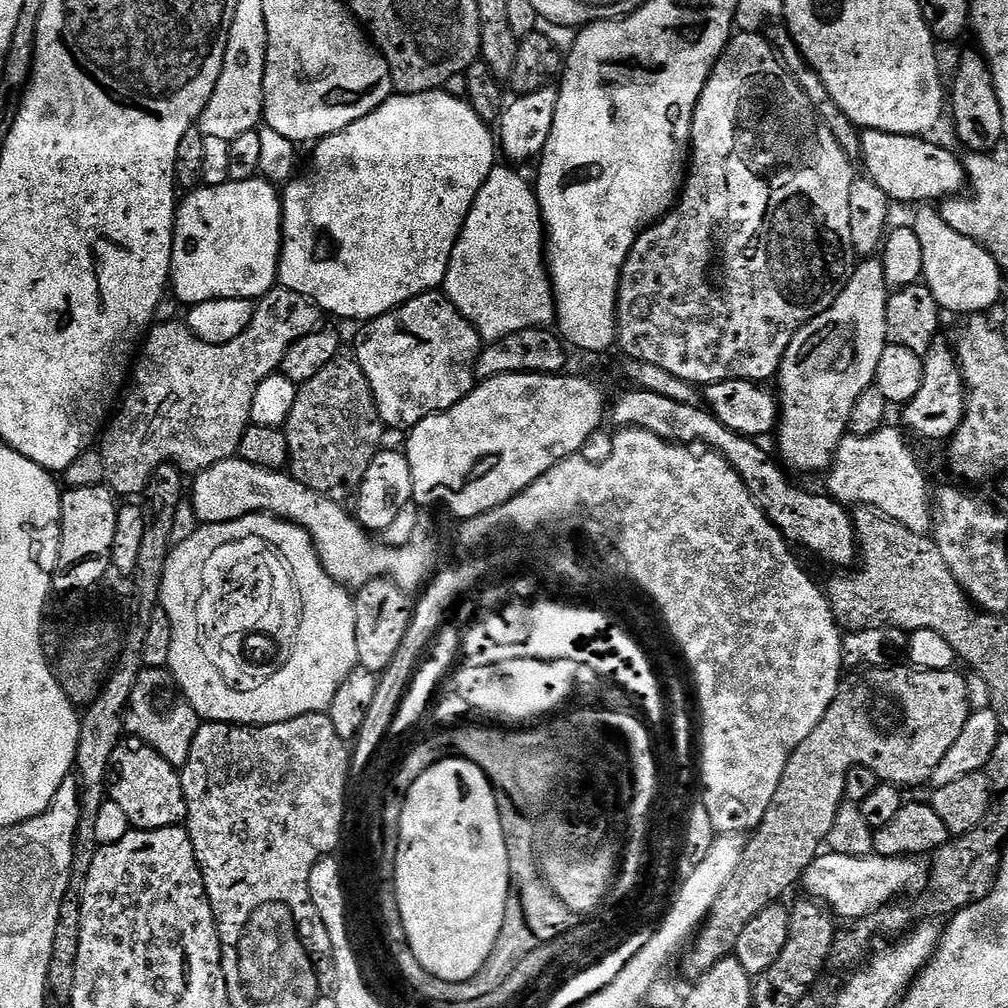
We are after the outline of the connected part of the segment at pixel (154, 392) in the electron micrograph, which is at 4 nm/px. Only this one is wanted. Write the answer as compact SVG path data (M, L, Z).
M277 286L260 297L250 326L246 326L234 342L207 344L192 333L187 323L153 323L131 369L128 397L126 392L110 423L103 429L98 444L102 462L106 465L107 487L117 497L136 498L143 493L151 475L163 464L175 464L181 472L195 474L205 472L223 460L233 459L240 451L242 434L250 427L254 390L258 390L260 383L279 369L282 358L286 358L286 350L290 350L298 338L306 338L306 334L321 327L320 319L322 313L311 300L294 290Z

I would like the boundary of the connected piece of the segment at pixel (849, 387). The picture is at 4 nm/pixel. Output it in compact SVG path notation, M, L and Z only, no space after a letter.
M861 259L859 263L853 267L851 276L849 276L847 282L842 285L838 298L834 303L832 303L825 312L818 314L818 318L814 318L806 326L802 326L802 330L798 330L798 334L794 334L794 338L786 350L784 359L780 362L780 371L778 373L778 381L780 380L780 388L778 387L778 433L780 432L781 456L779 456L779 459L783 461L789 469L797 468L800 472L820 472L820 474L824 474L832 467L832 459L836 456L838 446L842 443L844 437L849 435L848 423L850 422L850 414L854 410L854 406L863 392L873 387L876 371L878 370L878 362L882 362L882 350L889 343L888 327L886 326L886 306L888 305L889 295L890 289L886 282L883 259Z

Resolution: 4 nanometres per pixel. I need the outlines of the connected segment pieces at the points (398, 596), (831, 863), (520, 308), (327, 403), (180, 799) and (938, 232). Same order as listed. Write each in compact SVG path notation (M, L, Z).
M371 580L361 588L355 589L354 599L354 638L358 642L359 667L374 673L382 673L390 666L394 653L406 634L406 626L410 626L410 618L414 600L409 593L398 587L393 580Z
M825 851L817 855L815 862L809 866L802 877L802 888L805 888L811 899L827 906L841 921L859 922L871 917L873 912L880 911L885 904L893 903L903 892L908 892L916 883L921 883L922 868L916 858L902 856L863 856L846 858L846 854L834 854Z
M497 166L490 170L490 174L486 178L486 182L482 186L482 190L478 190L478 194L474 198L474 206L468 211L468 217L464 223L464 228L460 232L458 242L452 251L452 257L448 263L446 270L446 278L442 285L442 291L452 305L462 313L471 324L476 327L481 341L491 342L493 340L501 340L510 334L518 334L518 330L526 330L527 328L548 328L556 319L556 297L552 294L552 281L548 278L548 270L546 267L546 229L544 221L540 218L540 203L536 201L536 194L531 183L528 184L519 176L517 169L512 166Z
M355 355L334 357L330 366L314 374L310 382L299 385L294 410L290 410L290 418L283 424L282 431L288 443L287 471L295 480L302 482L308 491L344 502L348 495L349 499L359 489L362 478L366 478L366 470L370 470L370 462L374 462L382 450L383 444L380 443L384 440L386 426L380 420L370 382L366 382L366 374L362 374L362 366Z
M139 738L121 739L120 745L114 750L114 758L108 763L108 782L106 785L107 799L118 802L133 829L149 832L159 828L175 828L183 825L188 818L186 798L182 794L182 782L177 765L172 765L166 757L153 745Z
M920 206L915 209L916 217L910 220L910 226L918 234L922 246L922 266L926 269L926 283L941 309L963 314L984 314L1000 300L1000 279L1002 273L998 262L978 243L966 238L946 226L939 211L932 206Z

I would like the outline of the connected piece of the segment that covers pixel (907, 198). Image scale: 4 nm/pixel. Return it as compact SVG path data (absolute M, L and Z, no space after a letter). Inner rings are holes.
M865 131L860 137L859 155L864 156L867 179L873 180L887 194L889 201L901 200L911 206L921 202L940 202L947 197L961 195L966 188L966 173L961 157L930 141L919 136Z

